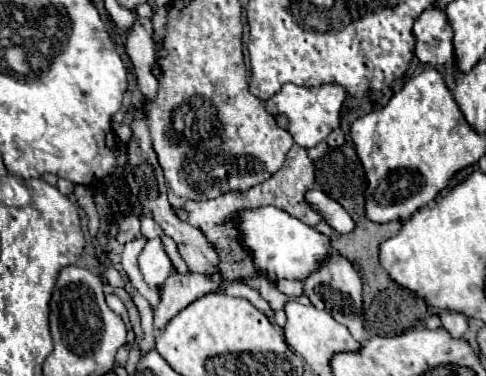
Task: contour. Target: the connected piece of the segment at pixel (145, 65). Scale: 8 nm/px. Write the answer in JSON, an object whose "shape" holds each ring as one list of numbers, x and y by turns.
{"shape":[[138,17,125,43,126,51,136,69,136,77,144,101,152,101,158,87,158,79,152,75,154,59,156,59,152,35,154,35,152,21,146,17]]}

